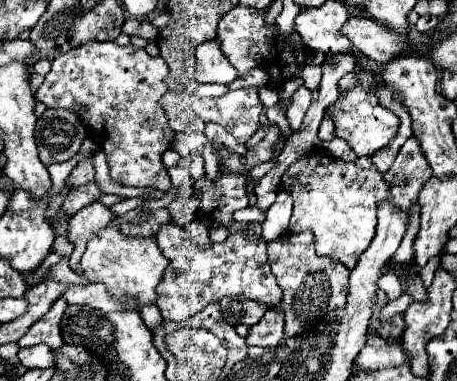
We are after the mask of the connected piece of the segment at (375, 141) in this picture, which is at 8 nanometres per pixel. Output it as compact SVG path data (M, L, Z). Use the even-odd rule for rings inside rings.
M361 69L357 73L355 87L339 95L337 101L327 107L335 123L335 137L345 139L357 157L381 151L397 135L397 115L387 107L383 107L381 103L377 103L377 87L373 87L373 79L375 79L373 69Z

